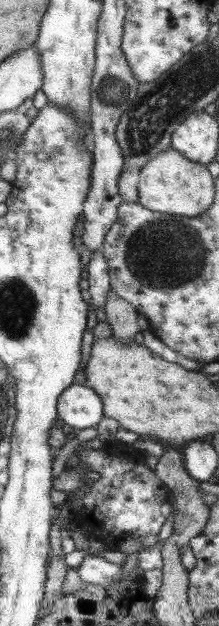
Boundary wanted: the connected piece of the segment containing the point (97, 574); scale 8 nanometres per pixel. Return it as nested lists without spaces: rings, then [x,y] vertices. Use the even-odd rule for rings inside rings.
[[[87,555],[75,569],[84,584],[111,587],[122,578],[121,565],[111,563],[96,555]]]

